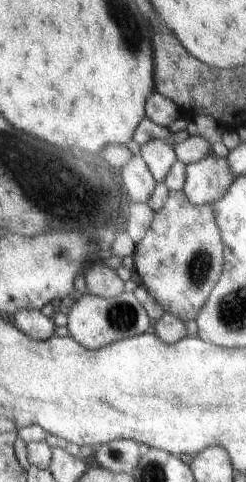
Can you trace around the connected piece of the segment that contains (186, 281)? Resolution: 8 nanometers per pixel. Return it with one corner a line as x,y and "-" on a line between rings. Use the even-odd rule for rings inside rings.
169,191
163,207
154,214
149,229
136,244
133,261
144,287
164,312
177,315
184,323
196,321
225,268
225,241
218,225
216,206
211,203
196,206
184,191

